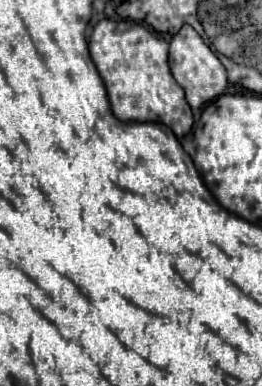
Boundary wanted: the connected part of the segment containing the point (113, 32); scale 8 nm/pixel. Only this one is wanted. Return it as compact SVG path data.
M105 18L94 25L88 47L92 61L104 79L116 119L124 123L166 123L176 137L184 137L192 129L192 111L184 99L184 89L174 81L168 69L168 43L162 37L136 21Z

